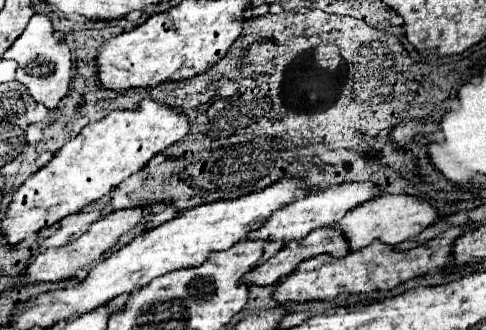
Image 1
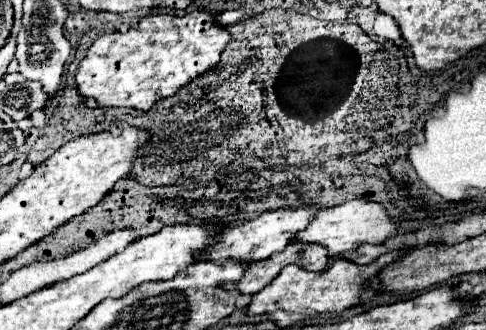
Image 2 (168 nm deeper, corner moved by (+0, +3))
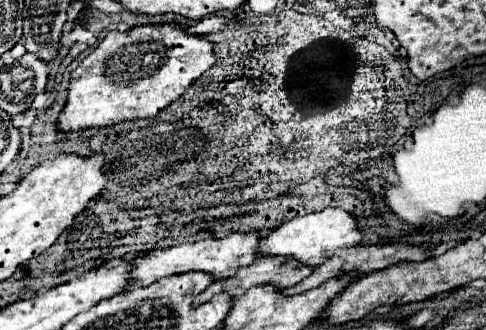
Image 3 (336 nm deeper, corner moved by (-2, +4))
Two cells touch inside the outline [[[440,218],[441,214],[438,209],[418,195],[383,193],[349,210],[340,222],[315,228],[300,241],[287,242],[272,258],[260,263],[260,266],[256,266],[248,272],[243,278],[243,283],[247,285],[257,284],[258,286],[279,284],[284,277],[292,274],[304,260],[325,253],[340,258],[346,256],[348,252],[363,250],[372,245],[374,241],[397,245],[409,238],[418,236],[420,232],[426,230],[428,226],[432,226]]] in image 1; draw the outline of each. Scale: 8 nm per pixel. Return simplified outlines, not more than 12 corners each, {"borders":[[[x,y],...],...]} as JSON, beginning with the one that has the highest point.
{"borders":[[[383,193],[333,227],[350,251],[400,244],[440,218],[418,195]],[[336,227],[315,228],[287,242],[248,272],[247,285],[279,284],[304,260],[351,252]]]}

